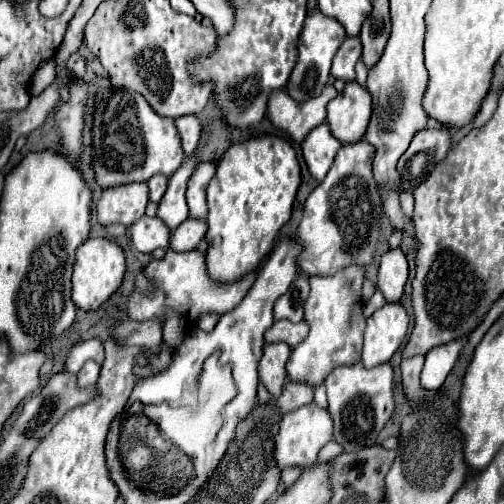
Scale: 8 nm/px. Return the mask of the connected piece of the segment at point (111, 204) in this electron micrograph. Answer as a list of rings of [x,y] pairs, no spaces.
[[[125,184],[117,188],[103,190],[97,202],[97,216],[103,226],[135,224],[143,214],[149,202],[147,184]]]

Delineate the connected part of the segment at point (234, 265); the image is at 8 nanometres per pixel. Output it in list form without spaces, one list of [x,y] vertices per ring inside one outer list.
[[[255,136],[243,142],[231,144],[223,158],[217,164],[217,172],[207,188],[207,204],[209,204],[209,216],[207,216],[207,242],[211,244],[211,250],[207,250],[207,272],[215,282],[235,282],[239,276],[257,270],[263,262],[263,258],[271,252],[275,244],[275,236],[279,228],[291,218],[293,200],[297,194],[301,182],[301,168],[295,156],[295,150],[291,144],[277,136]]]

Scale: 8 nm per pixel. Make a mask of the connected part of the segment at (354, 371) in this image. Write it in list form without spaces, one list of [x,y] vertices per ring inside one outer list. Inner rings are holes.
[[[361,362],[351,366],[333,368],[325,378],[329,414],[333,418],[333,438],[345,452],[359,452],[375,444],[375,438],[383,430],[393,412],[393,370],[389,364],[365,368]]]

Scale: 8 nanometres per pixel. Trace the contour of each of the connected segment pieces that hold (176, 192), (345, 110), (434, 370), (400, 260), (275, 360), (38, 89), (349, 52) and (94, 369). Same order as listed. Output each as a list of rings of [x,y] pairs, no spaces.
[[[197,152],[189,158],[185,158],[181,162],[181,168],[177,168],[177,172],[169,178],[167,192],[159,202],[157,218],[163,220],[171,230],[175,230],[181,222],[185,222],[189,218],[187,202],[185,202],[185,188],[187,188],[189,176],[193,174],[193,168],[197,168],[197,164],[199,164]]]
[[[347,82],[345,90],[327,104],[327,124],[341,144],[359,142],[371,116],[371,96],[357,82]]]
[[[461,336],[449,344],[433,348],[429,354],[425,354],[425,366],[421,372],[421,386],[427,390],[439,390],[445,382],[447,374],[451,372],[453,364],[457,362],[461,348],[465,348],[469,336]]]
[[[395,248],[381,256],[379,274],[377,274],[377,290],[385,296],[387,302],[399,302],[403,294],[403,286],[407,282],[407,260],[405,254]]]
[[[283,342],[265,344],[263,348],[263,358],[259,362],[259,378],[275,398],[283,392],[283,386],[287,380],[285,364],[289,360],[289,354],[291,354],[291,348]]]
[[[55,58],[53,60],[45,60],[45,64],[41,64],[41,68],[37,68],[37,72],[33,74],[31,80],[31,92],[41,94],[53,80],[55,80]]]
[[[347,38],[337,50],[331,66],[331,74],[341,80],[355,80],[355,62],[361,58],[361,40]]]
[[[89,360],[81,368],[81,372],[77,374],[77,386],[79,388],[89,388],[89,386],[93,386],[97,382],[97,376],[99,376],[99,364],[95,364],[93,360]]]

